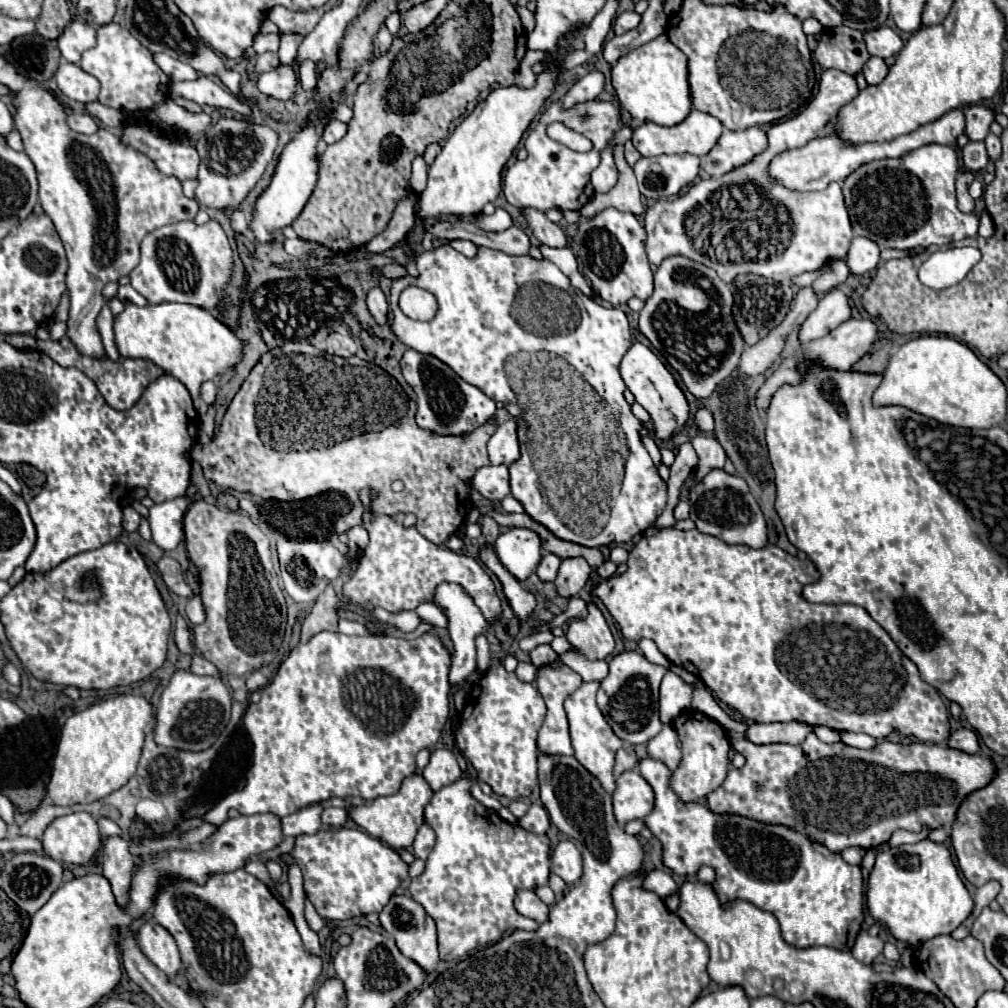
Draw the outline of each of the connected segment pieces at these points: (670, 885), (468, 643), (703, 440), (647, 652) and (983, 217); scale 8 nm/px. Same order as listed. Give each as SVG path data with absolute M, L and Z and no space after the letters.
M654 869L654 871L648 873L648 877L646 877L646 881L644 881L644 887L650 889L650 891L654 891L656 895L660 895L662 899L678 889L676 883L674 883L674 879L672 879L668 873L658 871L658 869Z
M440 583L434 591L434 603L448 619L448 633L454 641L450 683L458 685L476 669L476 637L488 631L488 623L482 611L478 611L478 605L474 603L474 599L470 599L470 595L466 595L466 591L462 591L462 585L458 583Z
M694 437L690 439L690 443L698 453L698 469L694 479L702 479L714 467L724 467L726 453L718 441L714 441L712 437Z
M642 639L640 643L640 651L642 651L642 655L650 661L650 663L656 663L656 665L664 665L664 667L670 667L670 661L658 651L658 647L656 647L656 643L654 641L650 641L650 639Z
M986 211L980 213L980 229L978 229L978 235L980 237L990 237L994 233L994 225L992 225L992 219Z

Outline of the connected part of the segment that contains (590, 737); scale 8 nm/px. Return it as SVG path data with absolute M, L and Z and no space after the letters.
M596 681L592 683L582 683L576 693L572 693L566 701L564 701L564 709L568 713L568 723L570 723L570 737L572 737L572 747L574 747L574 757L602 783L602 787L608 793L614 793L616 781L614 781L614 759L616 759L616 751L624 745L622 739L618 739L618 735L614 735L612 727L606 723L602 711L596 705L596 691L598 691Z

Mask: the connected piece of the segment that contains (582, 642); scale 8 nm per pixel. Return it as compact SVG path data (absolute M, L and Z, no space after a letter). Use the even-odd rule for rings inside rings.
M588 605L588 617L584 621L570 623L566 637L588 659L606 659L614 651L614 637L596 605Z

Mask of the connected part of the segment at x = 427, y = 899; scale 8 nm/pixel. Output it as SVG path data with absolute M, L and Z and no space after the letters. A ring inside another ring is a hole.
M466 775L432 795L424 821L436 831L436 845L424 873L412 879L410 893L438 925L442 961L454 961L478 945L494 945L504 933L538 929L538 923L520 915L512 901L516 891L548 883L550 839L546 835L528 833L486 809L470 795Z

